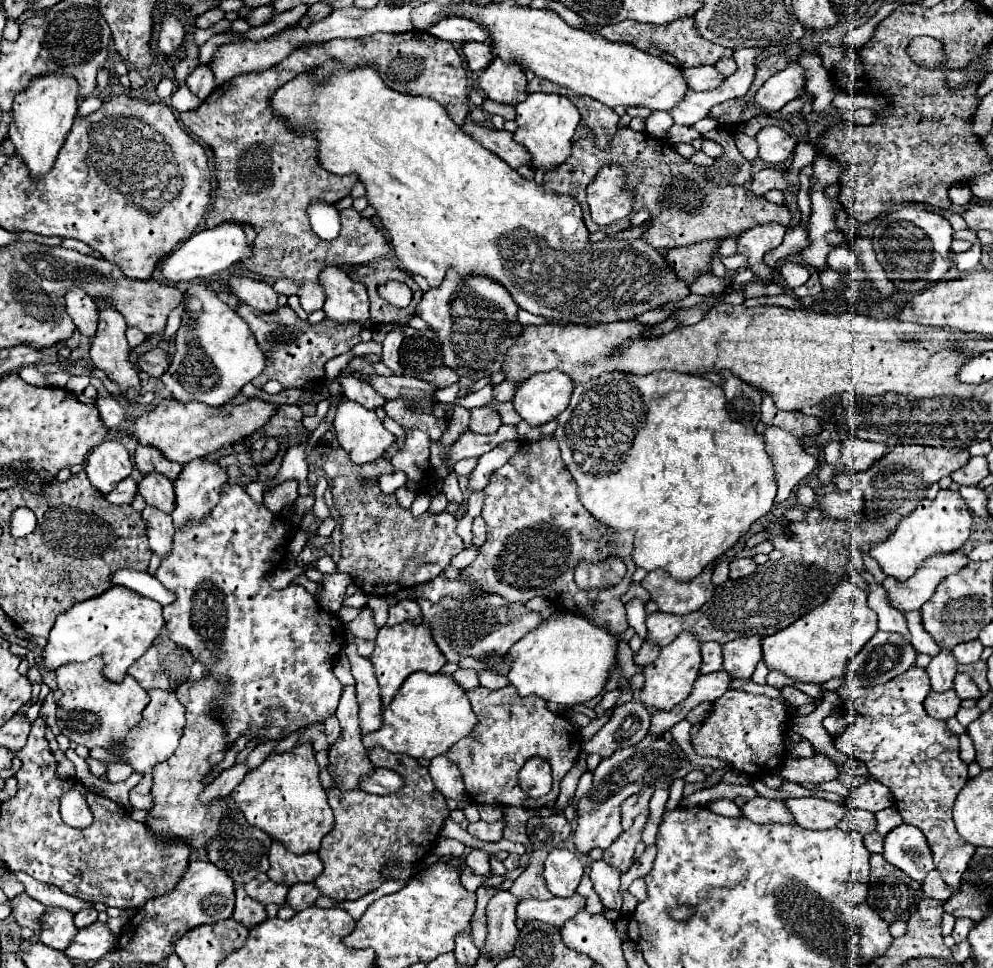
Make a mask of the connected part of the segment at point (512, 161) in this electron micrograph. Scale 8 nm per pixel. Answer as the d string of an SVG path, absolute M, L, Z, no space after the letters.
M465 123L463 129L469 131L471 137L475 141L479 141L485 149L491 149L497 157L501 157L505 163L509 163L513 169L531 163L529 151L523 149L519 143L515 143L513 135L509 131L491 131L481 125L473 125L473 123Z

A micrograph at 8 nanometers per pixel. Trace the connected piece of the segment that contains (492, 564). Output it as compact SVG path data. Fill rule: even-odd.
M555 437L521 443L517 453L493 473L485 489L481 517L487 523L485 549L479 549L477 559L459 571L459 577L469 583L471 589L501 595L509 603L527 603L533 597L545 597L557 605L557 609L581 615L613 635L627 631L625 607L619 597L629 589L631 575L637 569L631 559L633 533L625 531L615 535L621 545L617 553L611 549L613 543L605 543L609 531L603 525L597 525L589 511L577 501L577 485L561 461ZM607 557L625 561L627 573L623 581L613 589L603 591L579 589L573 581L577 563L599 563Z

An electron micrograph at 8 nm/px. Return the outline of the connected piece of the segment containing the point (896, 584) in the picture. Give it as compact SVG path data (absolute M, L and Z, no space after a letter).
M953 551L947 555L929 557L907 581L897 581L893 577L887 577L883 581L883 587L887 591L889 605L893 605L903 613L919 611L923 603L929 601L941 579L951 573L957 573L967 563L969 563L967 557L963 557L959 551Z

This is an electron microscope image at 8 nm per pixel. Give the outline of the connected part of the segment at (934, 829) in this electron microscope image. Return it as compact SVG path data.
M911 667L909 671L901 673L901 677L895 677L893 681L887 681L885 685L859 687L859 689L841 687L837 693L855 709L857 717L843 733L839 733L833 739L833 743L847 757L855 757L855 759L863 761L867 765L869 773L877 781L881 781L883 785L889 787L903 821L909 825L915 825L923 831L923 835L927 837L927 843L933 851L937 871L945 877L945 883L949 883L957 891L957 889L961 889L961 875L967 869L969 859L975 853L975 847L969 845L955 831L955 825L951 819L951 809L957 799L957 793L967 783L967 765L959 757L959 737L949 731L945 721L933 719L925 713L923 701L929 695L929 691L931 691L929 675L925 673L925 669L919 669L919 667Z

